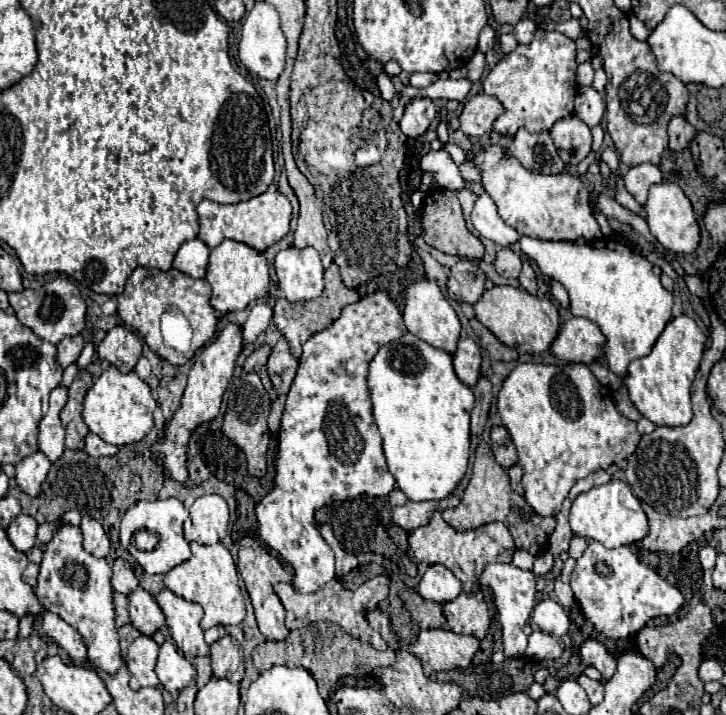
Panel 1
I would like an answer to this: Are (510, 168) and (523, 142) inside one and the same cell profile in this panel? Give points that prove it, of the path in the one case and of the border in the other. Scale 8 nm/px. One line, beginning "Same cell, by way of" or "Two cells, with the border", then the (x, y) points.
Two cells, with the border (505, 150), (507, 158), (513, 157), (517, 159), (531, 172), (553, 175), (563, 173), (568, 169)

